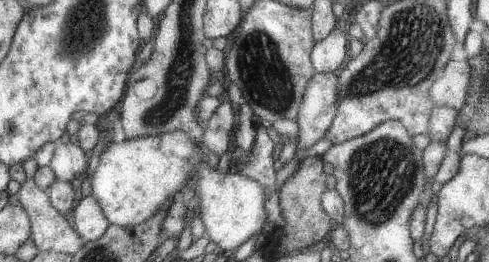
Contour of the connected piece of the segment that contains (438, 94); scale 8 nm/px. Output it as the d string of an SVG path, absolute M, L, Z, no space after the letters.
M449 60L443 74L429 88L432 106L445 106L457 111L465 104L465 96L469 90L471 68L466 60Z

